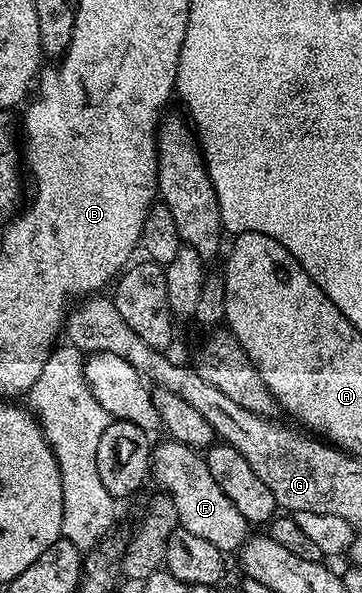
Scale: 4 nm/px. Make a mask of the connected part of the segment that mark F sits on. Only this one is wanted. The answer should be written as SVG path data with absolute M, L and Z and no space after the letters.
M165 442L153 448L152 479L162 486L159 488L168 497L172 497L180 526L188 529L188 533L196 533L196 537L204 537L204 541L216 545L216 549L224 553L237 552L248 538L248 524L240 509L236 509L220 490L220 485L216 485L205 458L195 448L186 443Z

